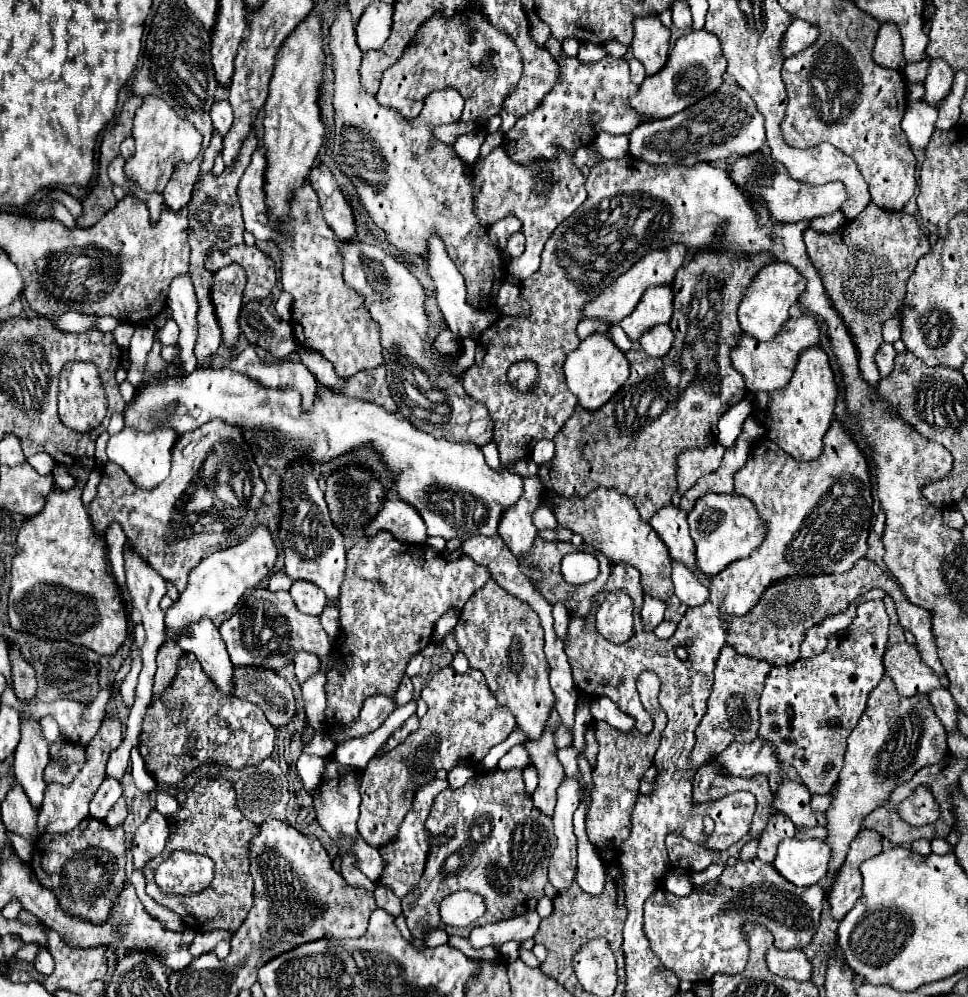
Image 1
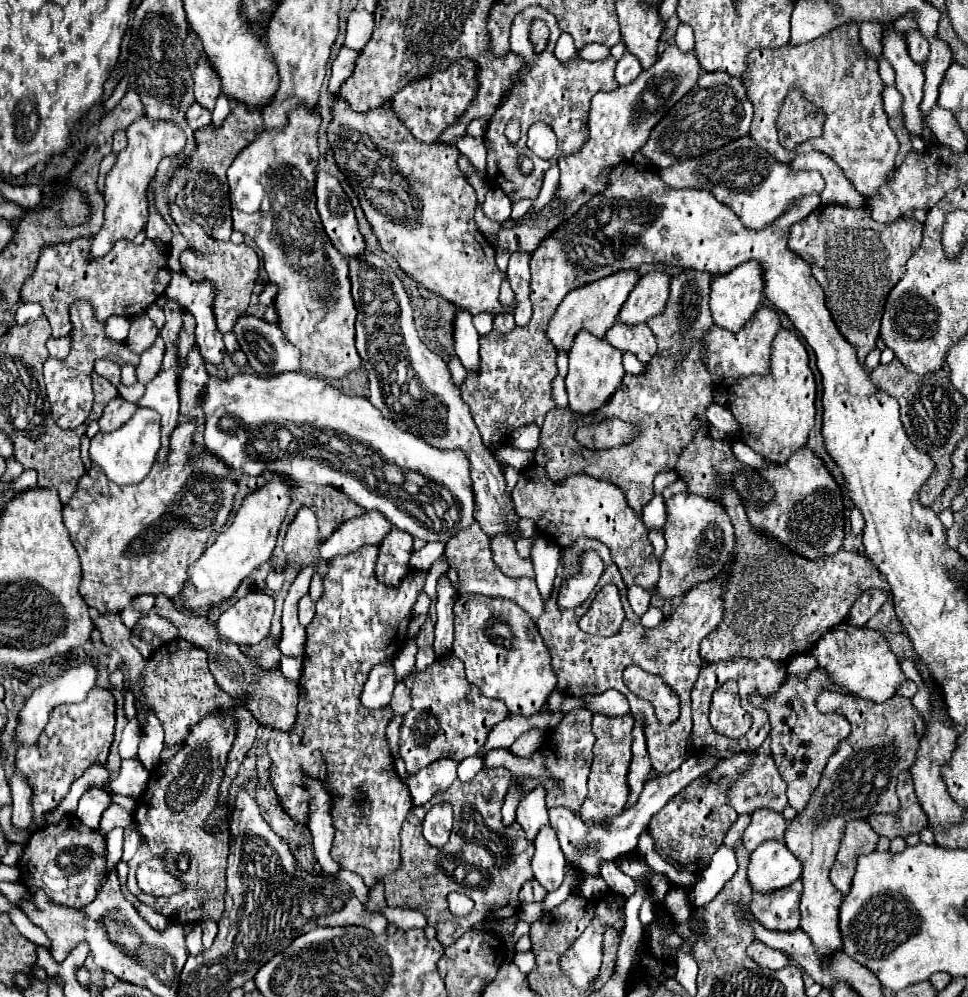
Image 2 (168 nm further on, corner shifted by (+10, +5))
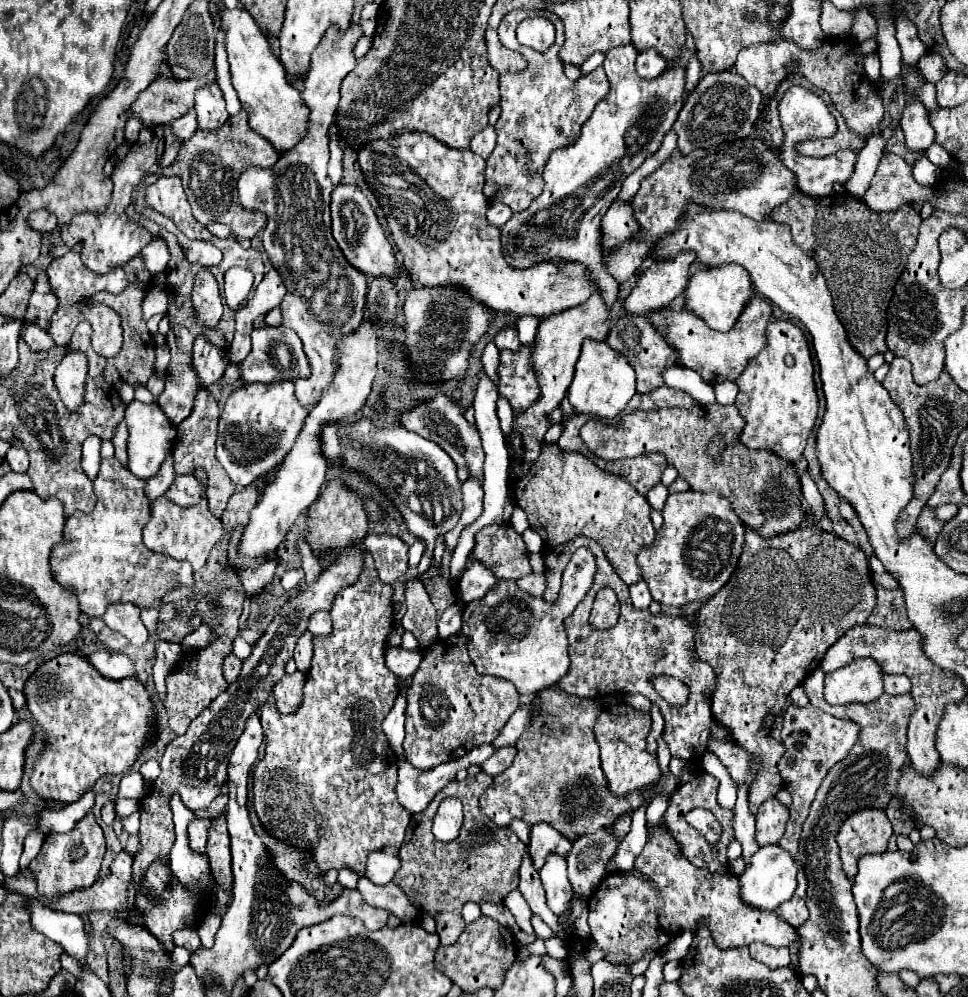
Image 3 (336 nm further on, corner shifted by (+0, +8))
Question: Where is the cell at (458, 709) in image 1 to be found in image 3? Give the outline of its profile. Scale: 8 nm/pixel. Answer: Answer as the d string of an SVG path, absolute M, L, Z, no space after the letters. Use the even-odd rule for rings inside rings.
M463 633L437 639L425 651L407 689L405 759L413 767L427 771L445 761L463 757L471 749L491 743L517 709L519 693L515 685L501 677L485 677L473 669L467 655L467 637Z

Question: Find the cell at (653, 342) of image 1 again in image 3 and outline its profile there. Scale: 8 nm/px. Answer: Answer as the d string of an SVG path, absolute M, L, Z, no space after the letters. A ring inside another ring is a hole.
M627 313L623 317L619 317L607 337L607 343L619 351L623 357L627 357L629 365L635 369L637 373L637 393L649 393L661 385L665 385L663 381L663 369L677 365L677 353L675 349L655 331L653 325L649 325L649 319Z

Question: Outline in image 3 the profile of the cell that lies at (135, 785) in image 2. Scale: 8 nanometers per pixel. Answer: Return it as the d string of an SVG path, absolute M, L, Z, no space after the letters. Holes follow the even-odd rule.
M89 791L89 793L85 793L79 801L75 801L75 803L71 803L71 805L65 805L61 811L41 811L37 817L39 817L39 833L43 833L43 835L49 835L49 833L65 833L65 831L69 831L73 825L75 825L75 821L79 819L79 817L83 817L87 811L91 811L93 809L93 801L95 801L95 793L93 791Z

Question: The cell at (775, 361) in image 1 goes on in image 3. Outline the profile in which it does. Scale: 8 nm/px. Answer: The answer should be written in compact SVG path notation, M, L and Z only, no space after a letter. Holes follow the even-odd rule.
M751 297L733 329L729 329L727 333L707 329L707 325L703 325L703 321L699 321L691 311L677 307L657 309L649 313L649 319L657 333L679 353L679 361L683 367L697 371L705 383L721 383L725 379L735 381L743 373L747 363L759 353L759 349L763 349L765 327L769 321L773 321L773 313L771 305L765 299Z

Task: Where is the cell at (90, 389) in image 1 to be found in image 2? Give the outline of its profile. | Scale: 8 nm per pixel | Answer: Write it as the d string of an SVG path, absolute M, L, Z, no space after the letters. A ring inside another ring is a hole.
M79 302L73 304L71 308L71 320L73 320L73 330L71 350L65 360L55 360L47 358L43 364L43 376L45 376L45 386L47 386L47 398L51 404L51 416L57 426L71 430L87 422L91 408L93 408L93 386L91 386L91 372L93 372L96 360L107 359L117 362L119 366L123 364L139 364L139 356L129 352L125 344L113 342L105 336L105 324L97 322L93 316L89 304Z

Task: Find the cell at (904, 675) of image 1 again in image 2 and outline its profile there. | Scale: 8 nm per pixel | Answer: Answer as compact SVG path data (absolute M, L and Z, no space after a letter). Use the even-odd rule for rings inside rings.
M843 622L837 628L831 628L825 636L821 636L811 654L817 658L821 668L829 668L829 674L833 676L833 680L837 680L837 684L845 684L845 688L849 688L849 694L857 694L873 702L889 700L907 680L885 636L867 626L851 626ZM875 670L881 672L883 678L875 678Z

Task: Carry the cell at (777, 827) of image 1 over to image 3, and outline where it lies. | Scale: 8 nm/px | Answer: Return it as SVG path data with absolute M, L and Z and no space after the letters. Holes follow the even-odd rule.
M775 797L763 801L757 811L757 825L755 825L757 827L757 831L755 831L757 843L759 845L777 843L785 833L787 817L789 817L789 809L785 805L781 805Z

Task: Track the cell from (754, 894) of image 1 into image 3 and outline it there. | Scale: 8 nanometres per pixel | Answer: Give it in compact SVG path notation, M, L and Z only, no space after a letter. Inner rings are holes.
M803 869L799 871L799 887L797 891L793 893L793 897L789 901L785 901L777 913L781 919L785 919L789 925L793 927L799 927L807 921L809 917L809 911L807 911L807 905L805 905L805 891L807 891L807 877L803 873Z

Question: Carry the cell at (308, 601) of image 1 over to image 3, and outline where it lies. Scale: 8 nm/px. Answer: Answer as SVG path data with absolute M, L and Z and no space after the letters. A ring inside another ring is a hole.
M327 611L315 613L315 617L311 617L309 621L309 631L313 633L313 637L327 637L331 633L331 617Z

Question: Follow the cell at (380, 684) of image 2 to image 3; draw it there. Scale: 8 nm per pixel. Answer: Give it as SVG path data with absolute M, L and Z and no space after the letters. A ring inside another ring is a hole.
M393 647L385 655L385 661L387 661L389 671L393 671L395 675L399 675L403 679L411 677L417 671L421 659L423 659L421 649L409 651L409 649L403 649L403 647Z

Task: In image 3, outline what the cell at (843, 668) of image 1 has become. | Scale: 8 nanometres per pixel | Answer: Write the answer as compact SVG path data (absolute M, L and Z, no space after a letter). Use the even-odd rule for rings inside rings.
M807 705L803 709L787 709L783 715L783 729L781 729L781 741L785 745L785 755L779 759L777 769L783 779L783 787L791 793L793 803L789 805L791 819L787 823L787 831L783 839L779 841L779 847L783 847L791 857L797 855L799 851L799 835L803 821L807 819L809 807L815 799L815 791L819 789L823 777L827 771L841 761L851 747L855 745L859 725L853 721L843 721L835 719L831 715L825 715L821 709L815 709L813 705Z

